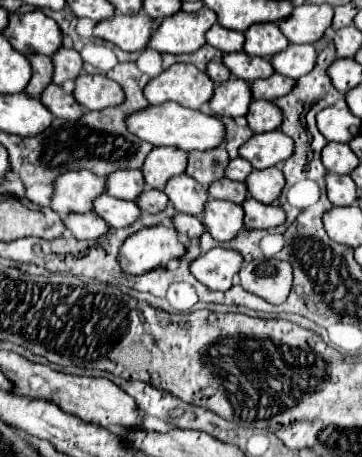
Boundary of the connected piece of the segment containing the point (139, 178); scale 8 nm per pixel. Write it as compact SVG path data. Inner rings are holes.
M120 170L108 176L108 194L122 198L122 200L138 200L138 196L144 192L146 182L140 170Z

